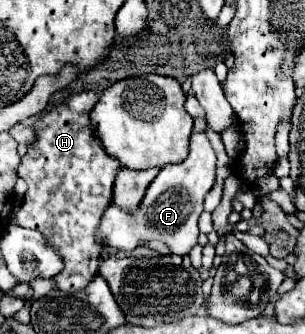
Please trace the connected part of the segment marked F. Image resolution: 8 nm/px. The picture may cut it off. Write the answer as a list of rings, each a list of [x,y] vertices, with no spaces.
[[[193,133],[189,157],[181,163],[165,165],[153,179],[153,183],[147,187],[145,197],[135,211],[123,211],[115,203],[111,203],[111,207],[101,219],[99,237],[103,237],[107,247],[123,251],[133,251],[143,241],[159,239],[169,247],[171,253],[187,255],[197,245],[197,219],[203,211],[203,199],[215,183],[215,161],[217,157],[207,135]]]

